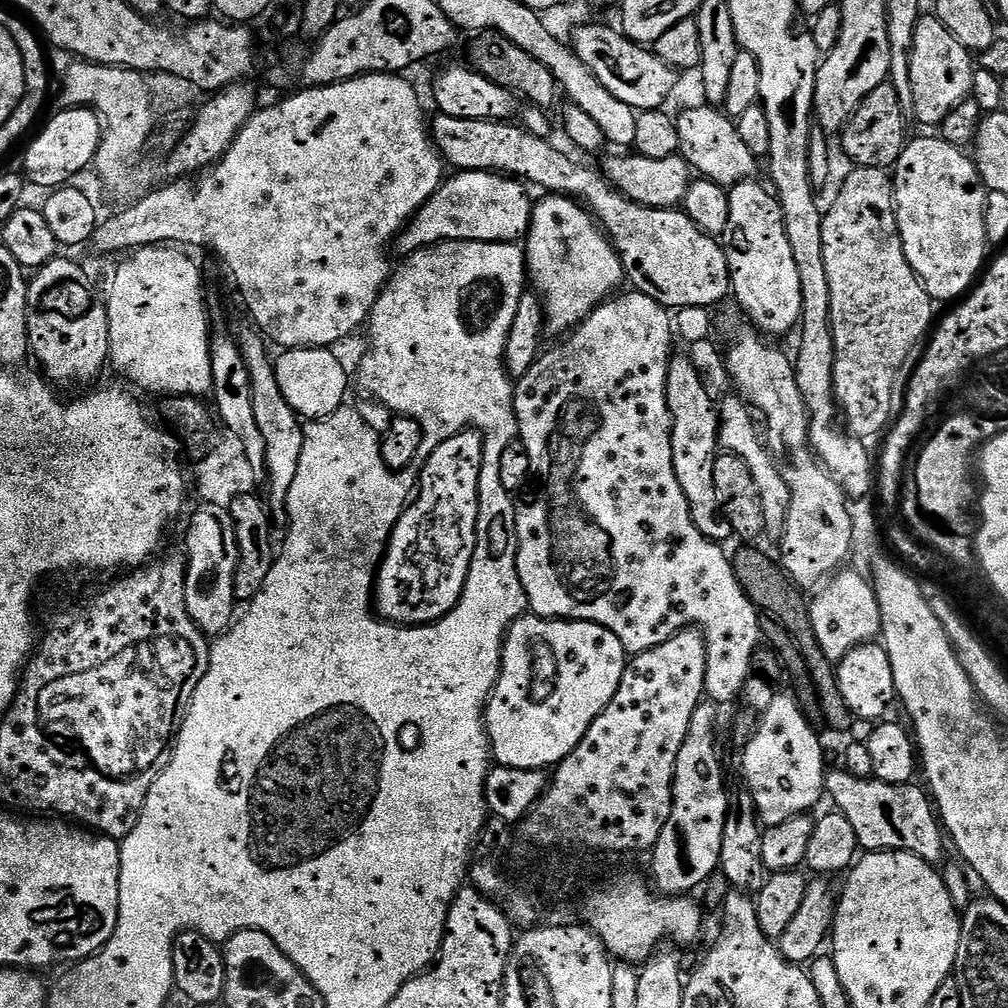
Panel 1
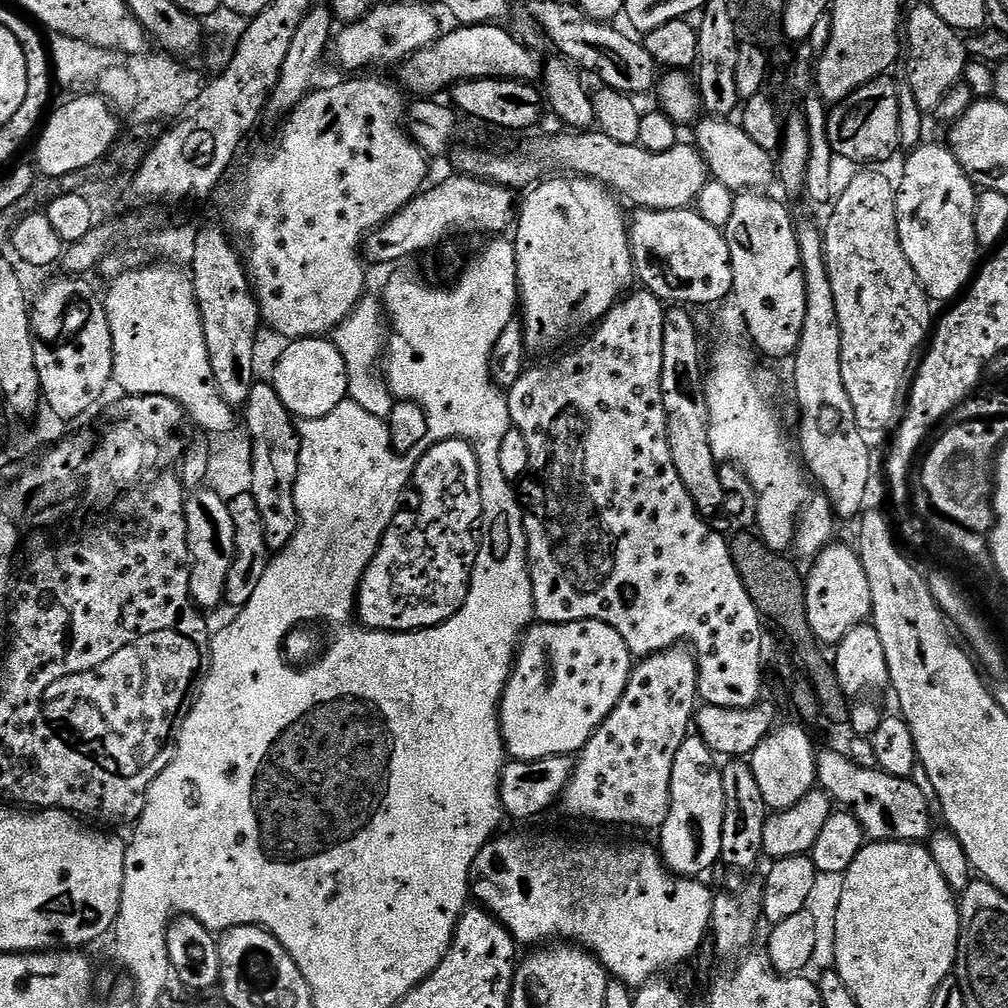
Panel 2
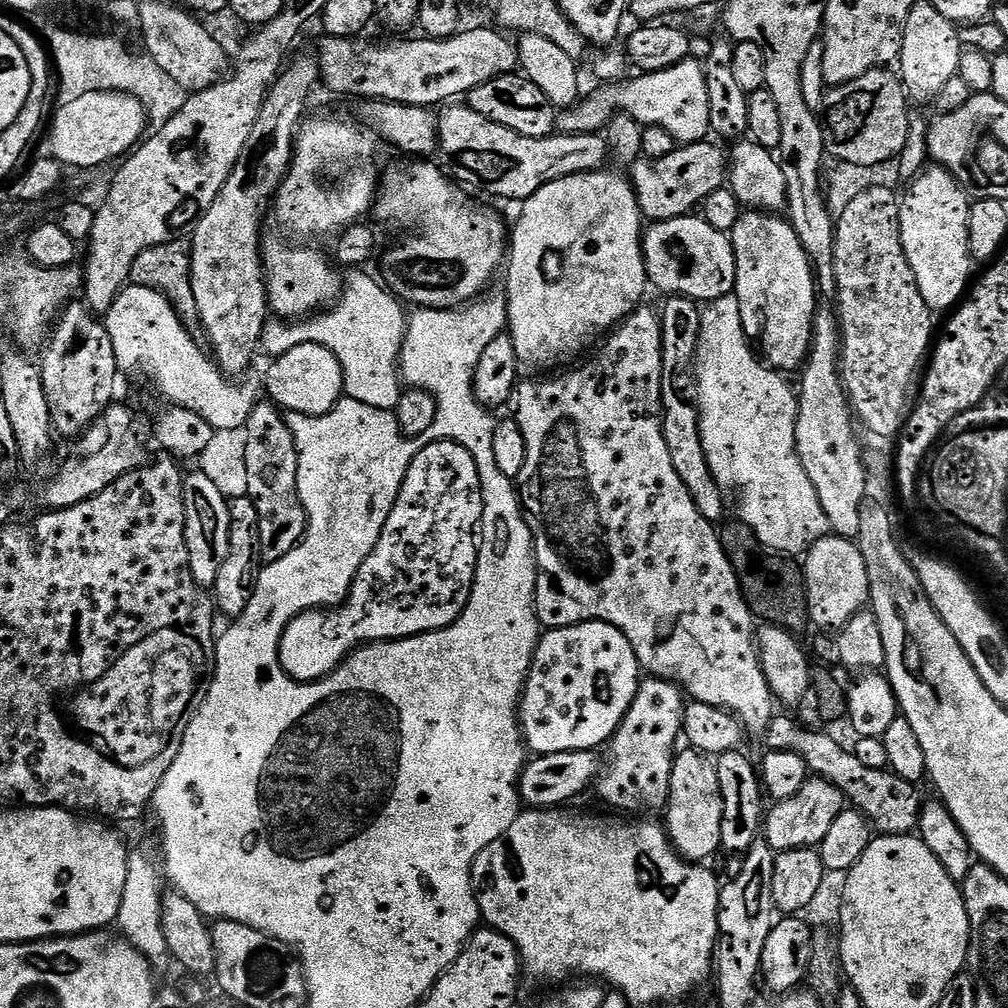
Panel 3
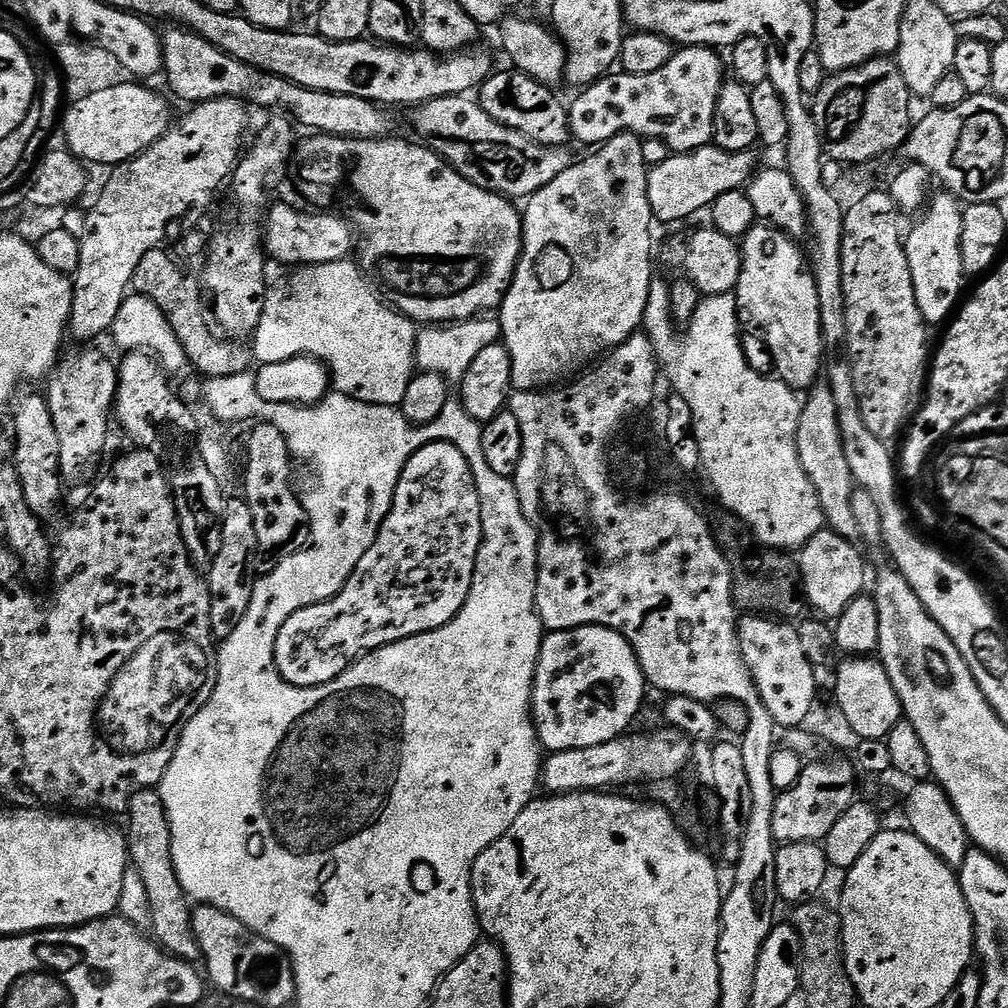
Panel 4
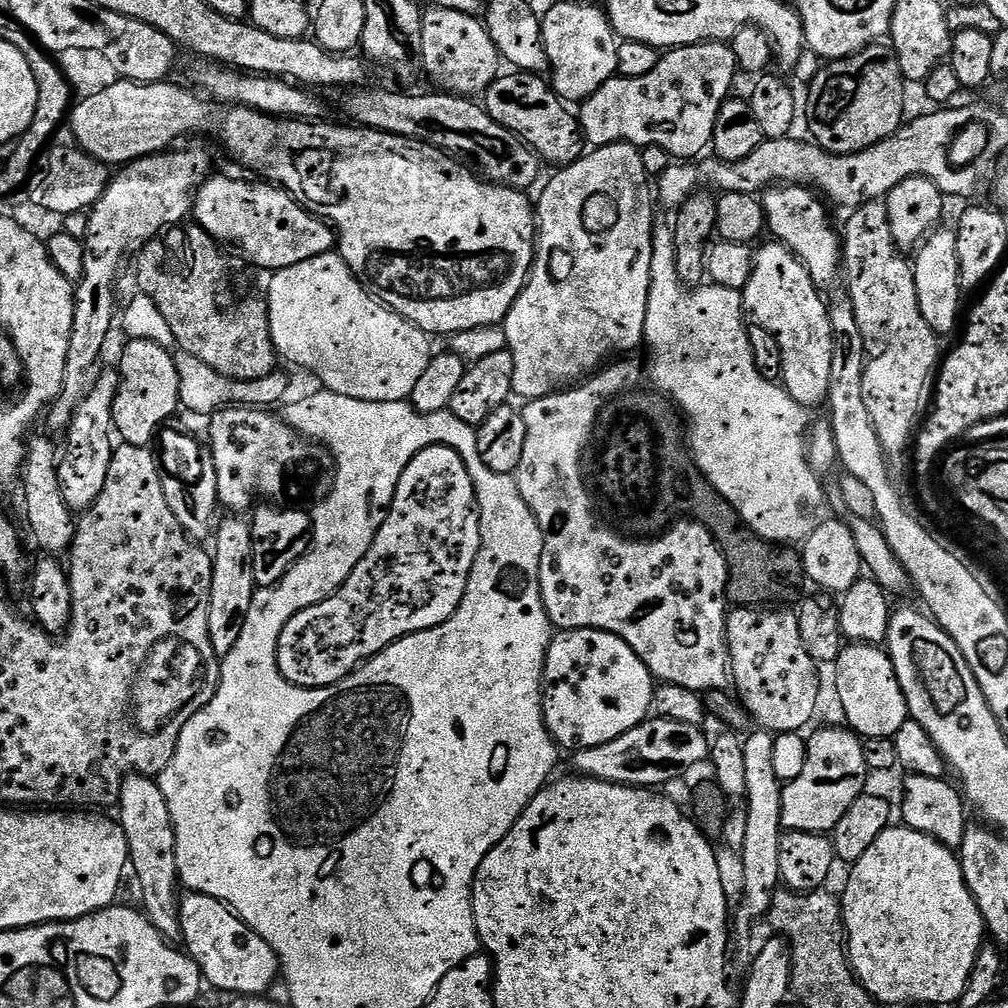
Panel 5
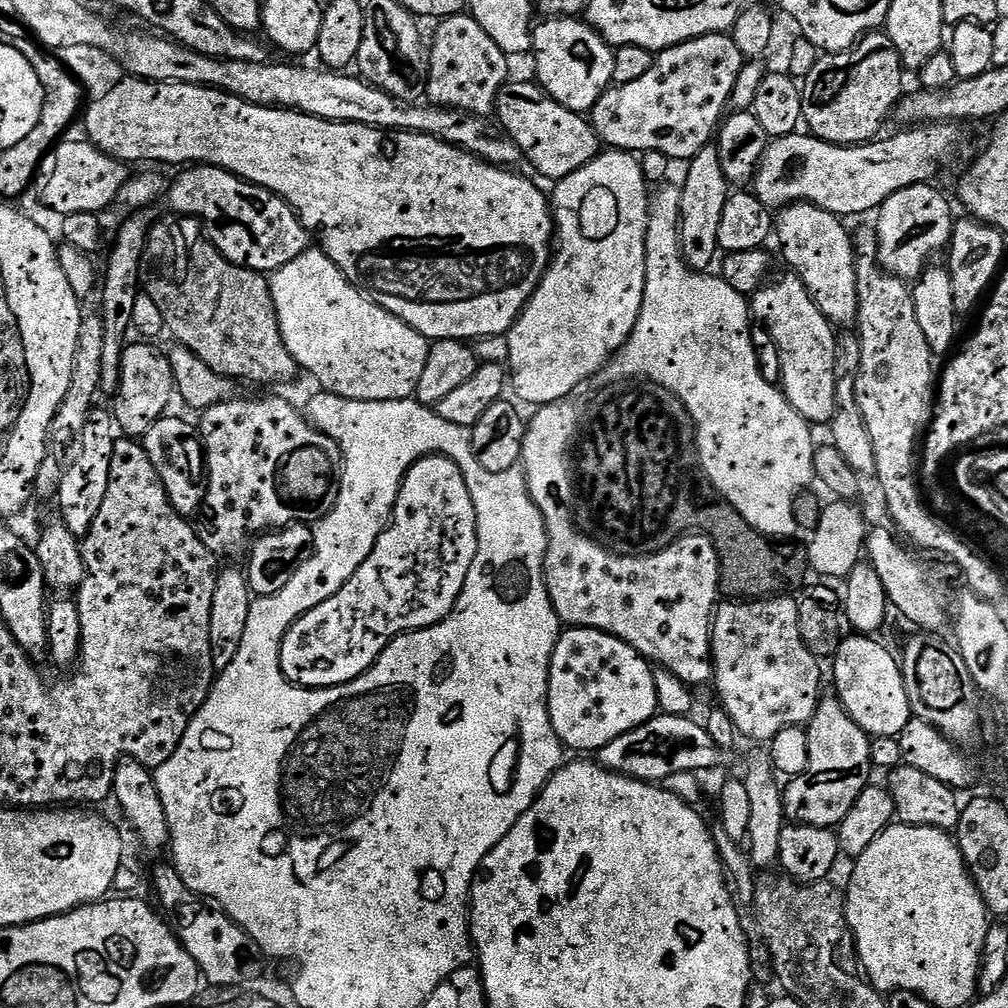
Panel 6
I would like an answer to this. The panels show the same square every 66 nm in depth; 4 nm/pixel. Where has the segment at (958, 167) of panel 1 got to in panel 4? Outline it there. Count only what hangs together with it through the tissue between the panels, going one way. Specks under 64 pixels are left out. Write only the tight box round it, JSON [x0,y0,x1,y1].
[904,194,966,326]

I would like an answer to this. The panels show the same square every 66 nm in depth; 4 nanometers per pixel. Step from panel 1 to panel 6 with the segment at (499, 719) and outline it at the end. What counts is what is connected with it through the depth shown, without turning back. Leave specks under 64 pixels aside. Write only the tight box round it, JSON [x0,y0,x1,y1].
[548,627,657,754]

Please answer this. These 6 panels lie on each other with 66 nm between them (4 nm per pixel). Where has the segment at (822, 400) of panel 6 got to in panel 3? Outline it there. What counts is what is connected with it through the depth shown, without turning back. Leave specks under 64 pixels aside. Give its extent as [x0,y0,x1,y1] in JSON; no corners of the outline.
[730,210,818,374]

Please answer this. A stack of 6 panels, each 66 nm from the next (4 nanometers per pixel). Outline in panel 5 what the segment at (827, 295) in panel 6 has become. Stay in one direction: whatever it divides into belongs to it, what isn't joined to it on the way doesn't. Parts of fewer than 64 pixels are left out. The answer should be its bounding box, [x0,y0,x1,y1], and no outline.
[763,184,842,290]

